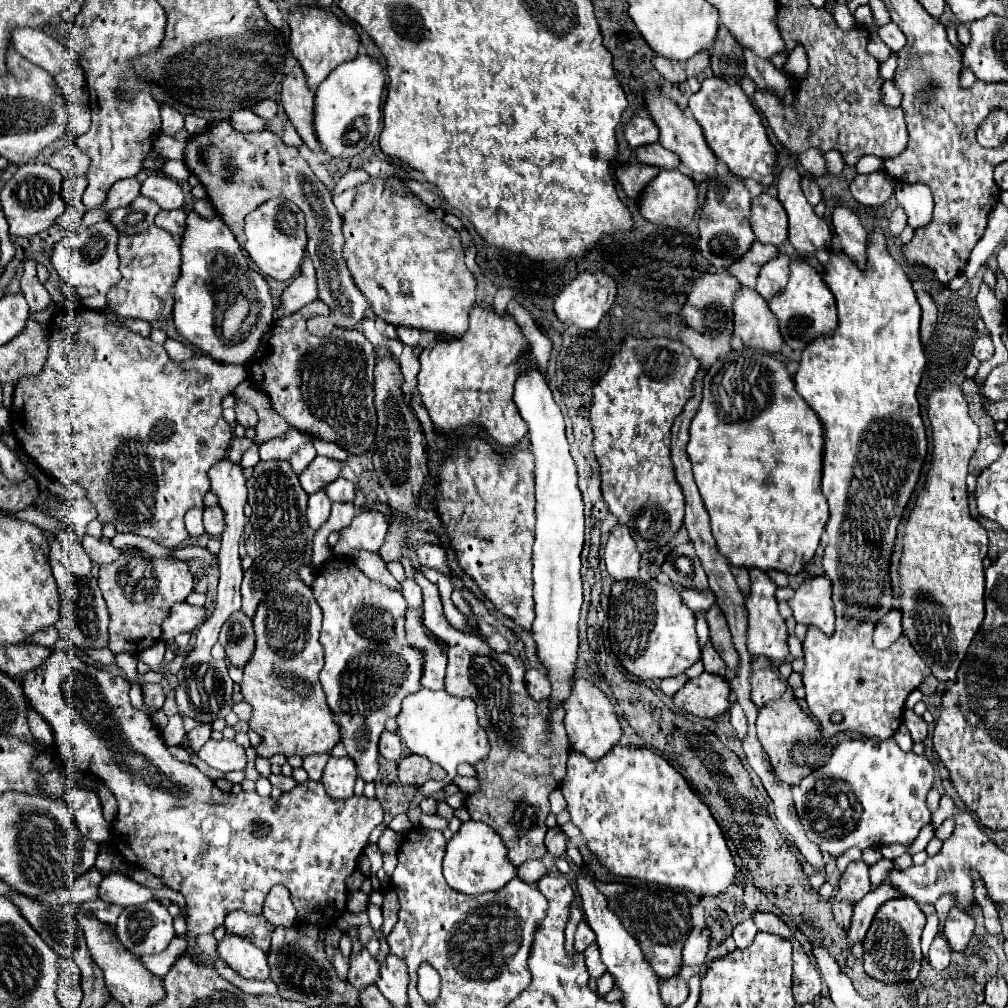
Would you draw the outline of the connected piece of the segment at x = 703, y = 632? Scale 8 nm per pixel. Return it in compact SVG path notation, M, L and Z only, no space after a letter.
M699 612L699 614L697 614L697 636L699 636L701 646L703 646L705 640L709 638L709 624L707 624L707 620L705 620L705 612Z

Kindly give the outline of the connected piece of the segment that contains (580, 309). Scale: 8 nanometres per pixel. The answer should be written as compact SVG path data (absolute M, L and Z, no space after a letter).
M583 272L555 298L553 310L559 322L587 332L597 328L601 318L609 312L611 294L617 294L611 276L603 272Z

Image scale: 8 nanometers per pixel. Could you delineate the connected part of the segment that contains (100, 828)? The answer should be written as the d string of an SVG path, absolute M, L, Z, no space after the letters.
M71 786L65 792L65 800L73 812L77 828L81 828L81 834L95 842L111 840L111 824L103 818L103 806L95 790Z

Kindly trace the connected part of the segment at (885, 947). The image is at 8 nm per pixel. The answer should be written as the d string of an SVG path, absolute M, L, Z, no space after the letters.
M897 896L893 900L887 900L875 914L871 928L867 930L867 936L863 940L863 960L865 960L865 972L885 984L901 984L911 982L917 978L921 968L921 932L925 928L925 914L921 912L919 904L913 902L909 896Z

